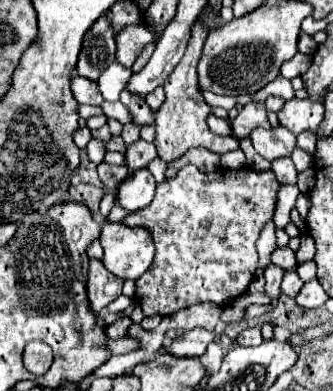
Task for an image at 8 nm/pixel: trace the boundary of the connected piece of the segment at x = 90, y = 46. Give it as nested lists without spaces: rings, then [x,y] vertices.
[[[103,16],[87,32],[77,62],[77,74],[91,82],[97,82],[101,72],[107,70],[113,62],[115,62],[115,36],[111,34],[111,22],[107,22],[107,16]]]

